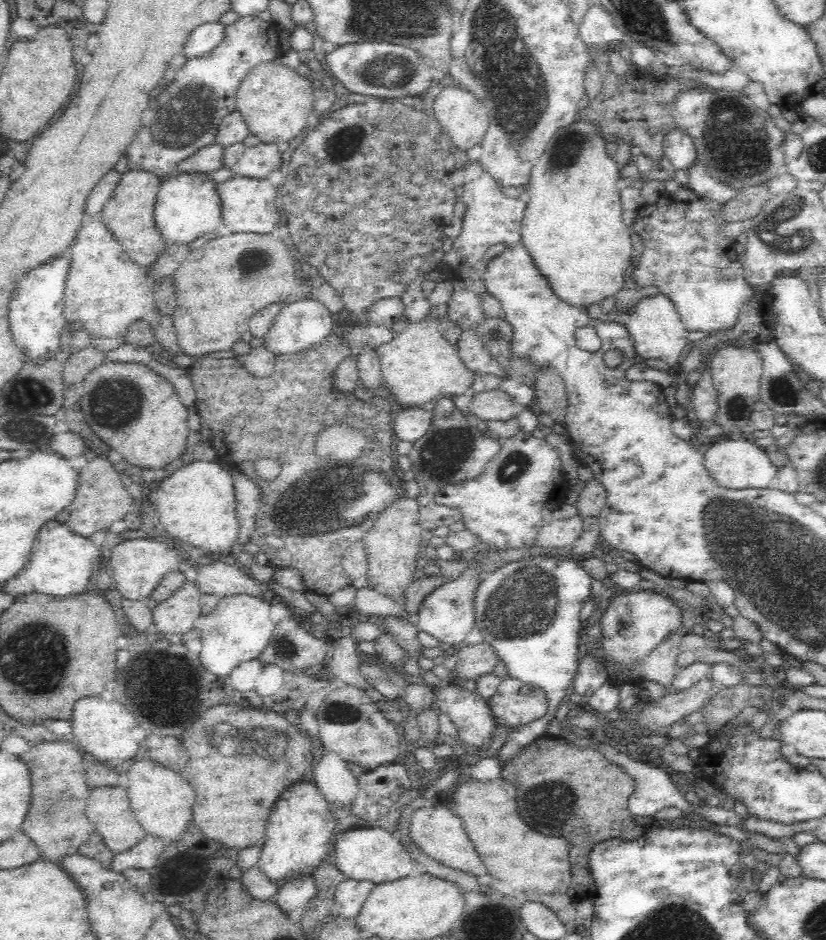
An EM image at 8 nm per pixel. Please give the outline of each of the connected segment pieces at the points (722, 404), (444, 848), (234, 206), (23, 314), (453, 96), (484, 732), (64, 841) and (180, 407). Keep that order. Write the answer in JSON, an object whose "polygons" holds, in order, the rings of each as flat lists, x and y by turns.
{"polygons":[[[741,347,721,350,711,361,710,371,714,388,717,391,715,409,711,421,720,428,720,436,734,436,734,440,754,440,754,431,750,424,754,404,759,398,759,376,761,360,756,353,742,350]],[[437,803,434,806,430,806,430,808,425,805,417,808,411,816,409,829,412,839,432,858,452,868,478,876,486,873,482,859,478,851,476,851,474,843,467,835,462,819,458,815,453,814,446,806]],[[276,170,267,179,235,176,218,185,222,197,222,220,232,233,268,234,276,233,281,225,278,213,280,185,285,180,285,171]],[[50,262,50,268,38,268,30,280,22,286,20,300,14,304,11,311,12,331,16,335,18,345,26,347,30,358,39,358,40,355,50,352,59,343,63,327,68,323,64,315,64,298,62,298,62,288,64,288,64,276,66,276,66,266]],[[460,85,443,86,432,100,432,111,451,142,462,150,478,146,488,128,486,108]],[[446,685,435,692,436,708,449,716,458,728,464,743,480,746,490,740,496,722,489,711,487,700,477,692]],[[42,742,32,754,26,754,24,760,34,772,34,794,22,830,36,842,43,858,62,861,66,856,76,854,78,847,96,831,85,813,92,788,86,782,82,752,70,742]],[[104,361,91,368,79,384,83,417,110,449,120,453,124,460,146,468,161,468,180,457,186,450,189,428,187,407,180,401,178,392,164,376,144,362]]]}

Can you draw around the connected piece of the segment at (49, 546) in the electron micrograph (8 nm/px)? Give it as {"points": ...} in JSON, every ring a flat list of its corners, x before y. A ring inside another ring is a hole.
{"points":[[52,518,38,530,30,560,22,568,22,572,18,572,18,576,8,582,8,590,14,594,26,594,36,590,54,596,85,591,92,586,90,576,96,570,96,560,100,560,100,552,88,537,73,532,67,522]]}

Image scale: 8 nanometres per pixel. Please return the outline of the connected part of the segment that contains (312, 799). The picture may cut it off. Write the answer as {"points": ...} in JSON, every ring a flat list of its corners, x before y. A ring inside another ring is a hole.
{"points":[[298,777,286,786,274,802,266,824,266,838,262,840,263,850,257,863,270,880,280,884,287,876,310,873,326,858,333,843,335,824,330,803,314,780]]}

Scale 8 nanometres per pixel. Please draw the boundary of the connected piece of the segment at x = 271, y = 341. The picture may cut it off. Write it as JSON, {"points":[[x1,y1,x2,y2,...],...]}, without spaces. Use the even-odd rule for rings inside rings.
{"points":[[284,296,284,297,288,297,288,299,278,299,277,301,268,303,266,306,263,306,262,308,258,309,258,312,256,312,256,314,254,314,249,321,249,330,252,334,252,336,254,337,259,337,260,335,264,336,264,346,268,349,270,349,273,353,276,353,277,355,281,355,282,353,291,353,294,351,297,351,298,349,305,349,305,348,310,348,313,344,316,344,317,342,320,342,321,340,324,340,326,337,328,337,329,335,331,335,332,333,332,326,334,326,334,320,332,320,332,313,330,313,330,309,328,309,328,307,326,307,326,304,322,303,322,301,316,299,316,297,302,297,301,299,295,299,295,300,289,300,289,296]]}

